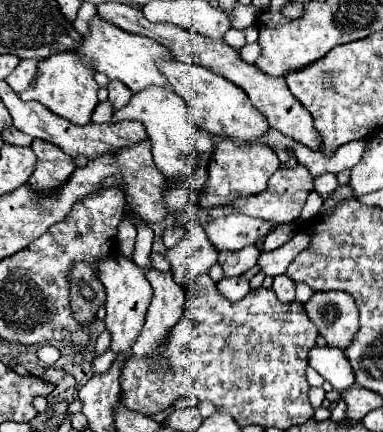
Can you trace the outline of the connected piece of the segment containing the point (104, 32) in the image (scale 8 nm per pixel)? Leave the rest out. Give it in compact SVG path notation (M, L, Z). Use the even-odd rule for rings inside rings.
M95 16L91 20L91 34L83 36L83 46L79 48L79 52L83 54L85 60L95 62L97 72L107 74L109 80L123 82L135 94L149 88L149 86L161 86L165 90L171 90L171 84L161 74L157 62L161 62L161 60L165 60L165 62L177 60L177 56L169 48L165 48L163 44L157 44L157 40L123 32L121 28L101 20L99 16Z

